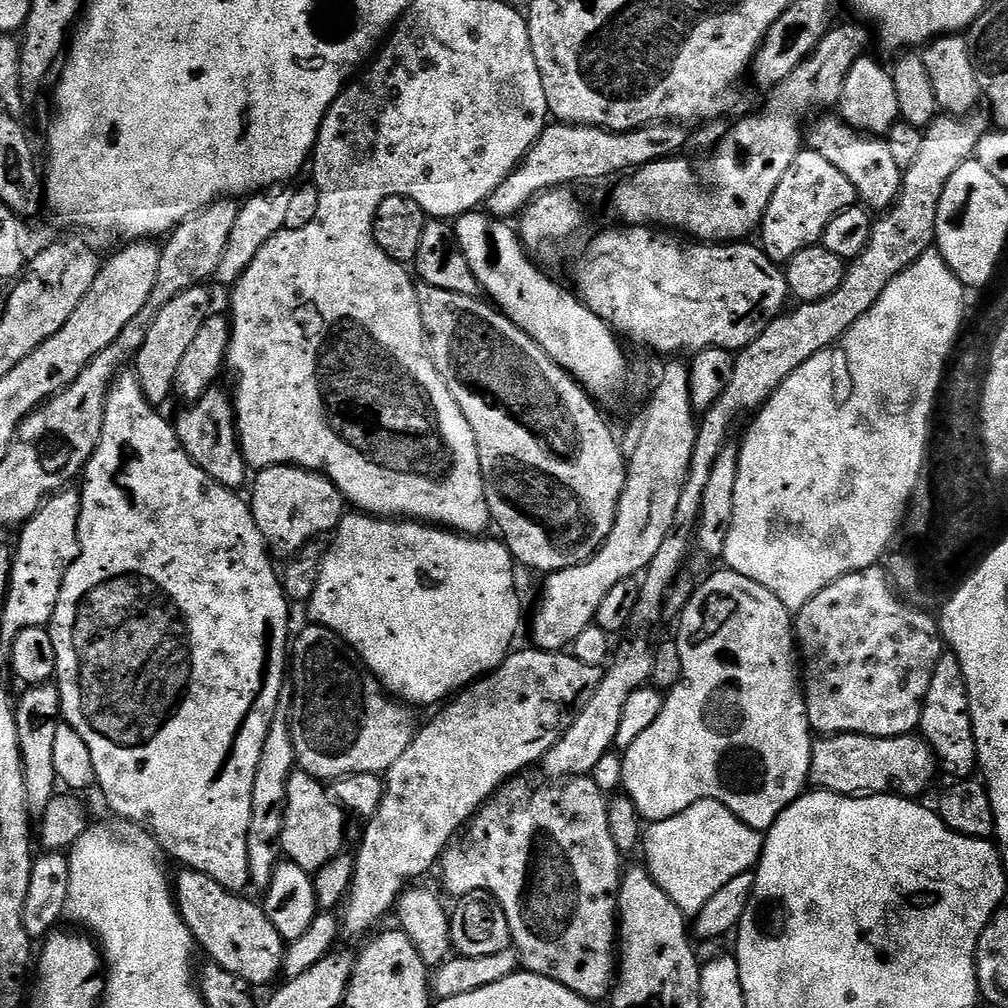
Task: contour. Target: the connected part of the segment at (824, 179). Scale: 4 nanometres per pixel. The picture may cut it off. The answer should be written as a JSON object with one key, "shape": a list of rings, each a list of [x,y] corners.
{"shape":[[[802,150],[794,160],[794,166],[786,170],[786,178],[778,182],[778,190],[774,190],[774,198],[770,198],[770,206],[766,206],[764,223],[758,229],[758,237],[760,236],[761,240],[759,243],[774,263],[781,266],[787,265],[788,260],[794,258],[794,254],[798,254],[800,250],[817,247],[824,239],[826,226],[834,222],[839,212],[853,207],[857,200],[856,188],[850,182],[850,178],[846,178],[846,174],[842,174],[842,170],[834,166],[834,162],[822,158],[822,154],[817,152]]]}

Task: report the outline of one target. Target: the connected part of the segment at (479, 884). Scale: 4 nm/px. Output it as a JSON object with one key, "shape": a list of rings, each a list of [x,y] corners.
{"shape":[[[591,775],[570,776],[559,782],[544,782],[541,788],[531,792],[528,788],[512,788],[505,786],[481,807],[480,811],[472,817],[459,842],[453,842],[444,850],[444,855],[438,861],[438,872],[444,875],[444,888],[459,898],[468,892],[489,892],[498,898],[498,902],[506,910],[507,921],[510,922],[510,934],[516,955],[525,969],[539,976],[550,978],[587,1000],[597,1002],[607,1001],[611,997],[614,981],[618,976],[618,909],[620,906],[620,881],[622,867],[620,859],[622,853],[610,834],[610,818],[608,817],[609,797],[595,785]]]}

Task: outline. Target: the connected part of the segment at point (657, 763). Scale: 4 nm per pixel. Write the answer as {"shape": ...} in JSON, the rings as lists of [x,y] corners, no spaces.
{"shape":[[[731,570],[716,572],[701,588],[697,587],[688,599],[683,612],[679,613],[680,629],[674,633],[678,651],[682,654],[682,678],[664,696],[662,714],[654,718],[654,722],[638,738],[634,738],[632,745],[623,749],[622,757],[622,788],[628,799],[634,802],[636,813],[641,821],[657,824],[666,818],[674,818],[674,814],[682,814],[694,802],[703,800],[717,800],[722,802],[739,818],[742,824],[750,826],[754,831],[764,834],[771,828],[772,823],[787,810],[805,791],[809,783],[808,775],[812,765],[812,745],[814,733],[808,725],[808,711],[804,701],[802,687],[802,672],[798,667],[798,645],[794,639],[794,616],[786,606],[766,586],[758,586],[750,578]]]}

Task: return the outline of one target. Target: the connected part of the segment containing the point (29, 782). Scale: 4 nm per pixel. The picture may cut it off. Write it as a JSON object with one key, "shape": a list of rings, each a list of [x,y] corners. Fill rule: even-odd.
{"shape":[[[49,682],[46,684],[33,684],[23,689],[24,693],[19,693],[18,699],[16,700],[16,721],[18,722],[18,746],[22,750],[22,766],[24,767],[24,773],[26,774],[26,806],[28,807],[28,813],[34,818],[39,818],[43,815],[46,810],[46,806],[50,806],[50,802],[58,795],[58,779],[54,770],[53,761],[53,749],[54,749],[54,738],[57,736],[58,726],[62,722],[60,714],[60,690],[56,687],[55,683]]]}

